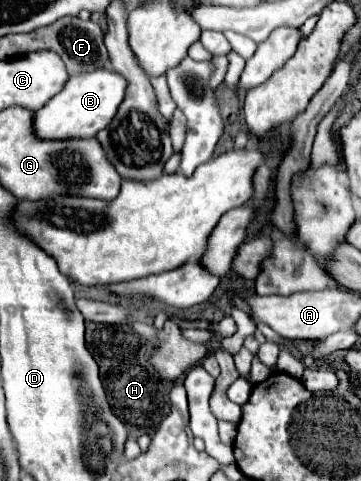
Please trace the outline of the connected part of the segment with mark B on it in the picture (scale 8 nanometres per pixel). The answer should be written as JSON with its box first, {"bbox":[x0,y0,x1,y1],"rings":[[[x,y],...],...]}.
{"bbox":[35,69,127,139],"rings":[[[107,69],[75,75],[67,81],[61,93],[57,93],[43,109],[35,113],[35,133],[39,139],[87,139],[95,137],[103,127],[111,123],[119,103],[123,101],[127,81],[123,75]]]}

